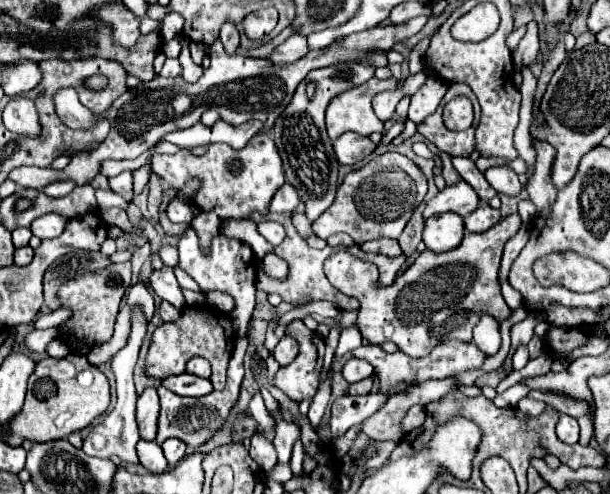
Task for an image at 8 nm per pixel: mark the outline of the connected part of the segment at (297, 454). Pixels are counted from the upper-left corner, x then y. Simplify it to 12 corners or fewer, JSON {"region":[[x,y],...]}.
{"region":[[301,439],[293,445],[290,466],[294,477],[299,476],[305,457]]}

